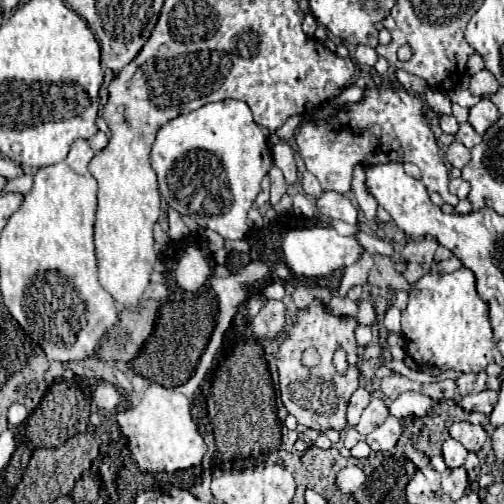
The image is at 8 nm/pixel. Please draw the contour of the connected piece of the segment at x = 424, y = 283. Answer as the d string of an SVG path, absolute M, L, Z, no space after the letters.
M462 267L454 273L446 273L446 275L428 273L412 287L408 307L406 307L406 311L402 311L402 335L406 337L406 351L416 363L438 367L442 371L456 369L462 373L480 373L490 363L502 361L502 355L496 349L494 339L492 339L488 303L478 297L476 285L474 285L474 275L466 267Z

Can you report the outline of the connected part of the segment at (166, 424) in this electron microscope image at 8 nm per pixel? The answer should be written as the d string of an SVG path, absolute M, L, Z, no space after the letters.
M152 383L136 407L120 411L116 421L128 441L128 449L138 469L144 473L172 473L200 465L206 453L206 443L192 421L190 401L186 395Z

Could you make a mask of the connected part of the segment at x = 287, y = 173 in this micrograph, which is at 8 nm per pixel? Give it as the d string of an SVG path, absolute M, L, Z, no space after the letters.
M280 141L278 145L272 147L272 157L274 157L274 165L282 169L284 177L286 177L286 183L294 183L296 181L296 173L298 173L298 167L296 167L296 159L294 159L294 151L292 147L286 143L286 141Z

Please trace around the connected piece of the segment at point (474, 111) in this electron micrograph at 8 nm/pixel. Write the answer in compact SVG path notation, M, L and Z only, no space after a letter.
M482 97L474 107L470 107L470 117L468 117L468 123L476 129L476 133L484 135L484 131L496 123L500 117L498 113L498 107L488 99L488 97Z

